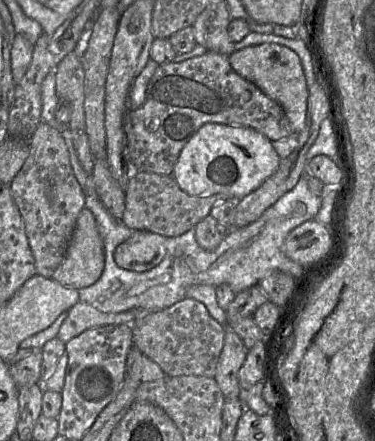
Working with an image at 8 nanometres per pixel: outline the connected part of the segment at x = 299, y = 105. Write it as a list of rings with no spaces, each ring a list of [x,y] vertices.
[[[263,43],[235,50],[229,55],[229,62],[238,75],[255,84],[265,95],[282,107],[293,134],[299,134],[304,130],[308,88],[301,60],[294,51],[280,44]]]

